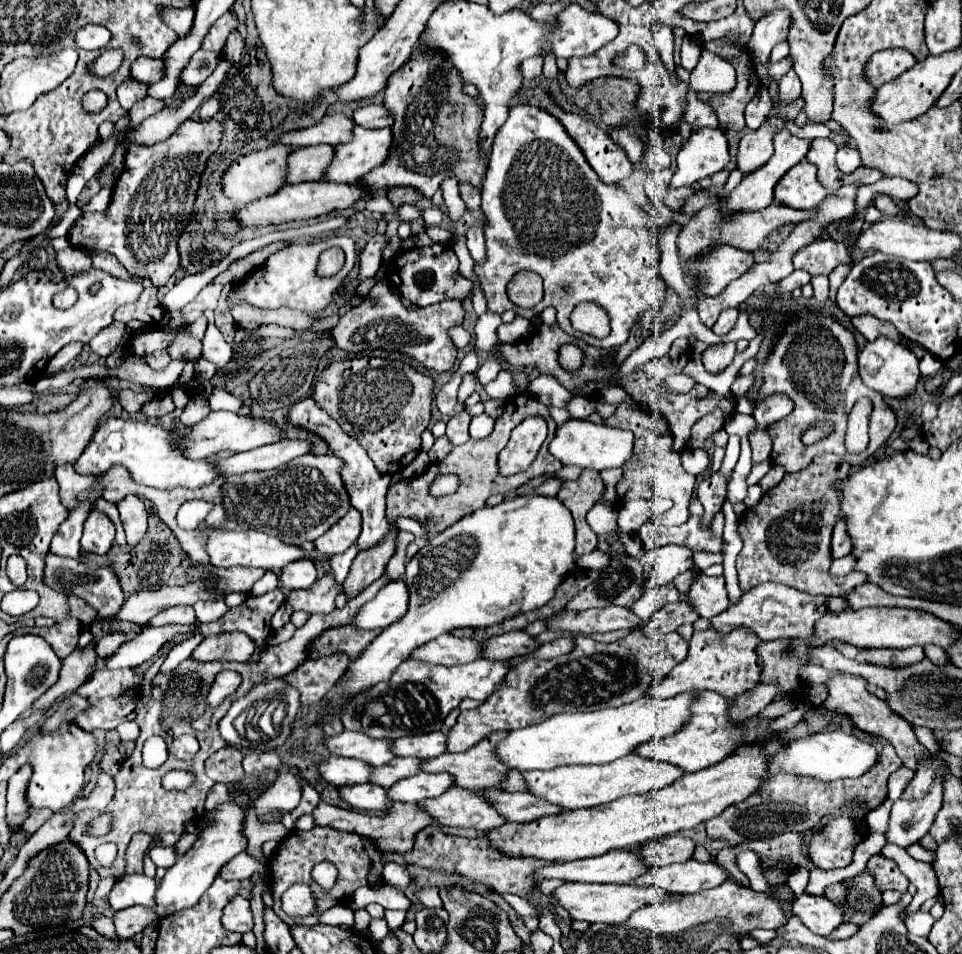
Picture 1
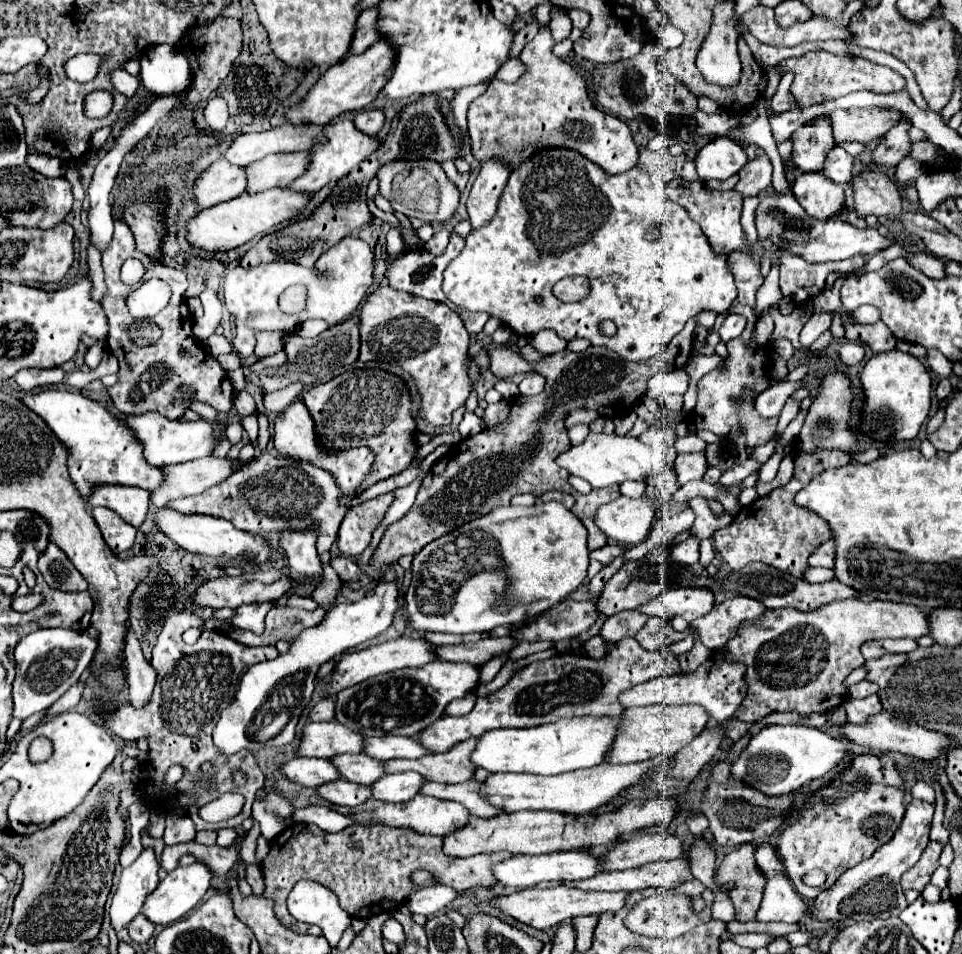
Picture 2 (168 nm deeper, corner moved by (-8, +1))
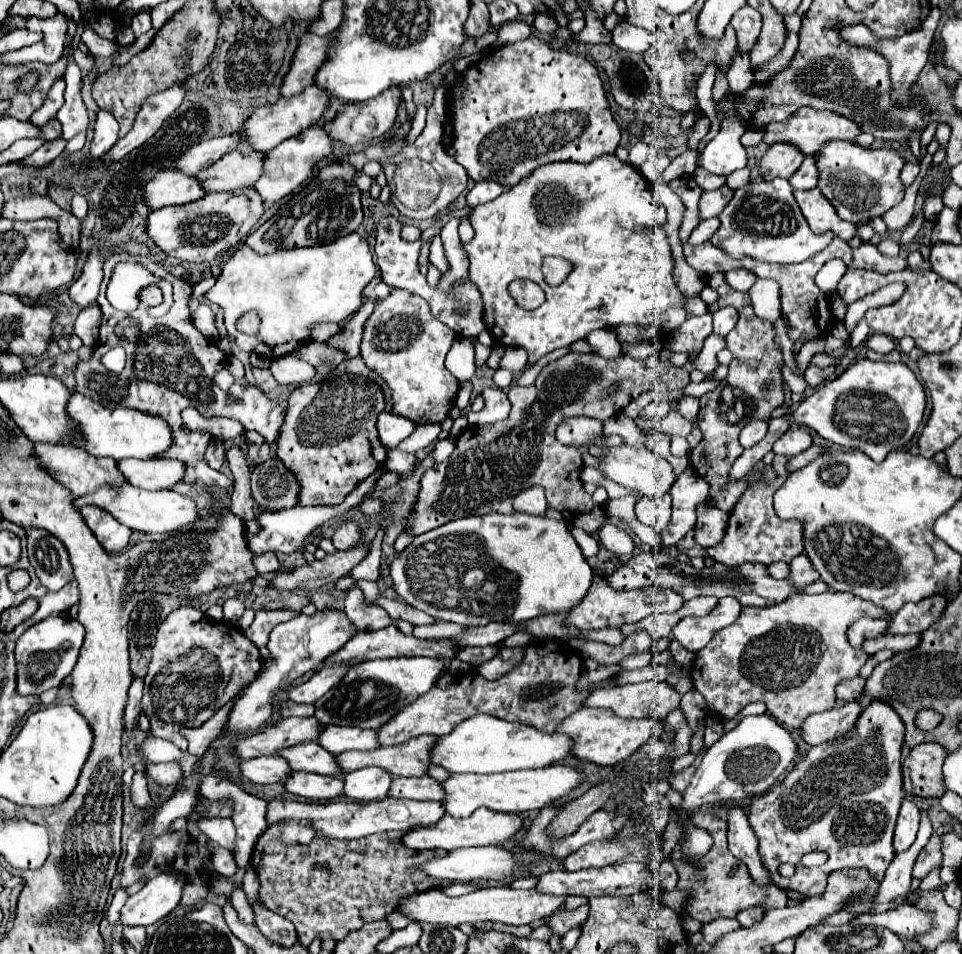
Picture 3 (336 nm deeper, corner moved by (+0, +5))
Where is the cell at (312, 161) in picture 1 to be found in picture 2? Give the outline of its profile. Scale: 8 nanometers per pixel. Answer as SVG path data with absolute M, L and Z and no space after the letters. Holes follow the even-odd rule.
M309 152L273 154L245 166L247 194L257 194L267 188L287 188L289 182L299 178L309 164Z

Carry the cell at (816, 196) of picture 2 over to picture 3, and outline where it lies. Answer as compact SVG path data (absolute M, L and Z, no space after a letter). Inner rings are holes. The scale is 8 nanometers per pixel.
M819 188L797 190L793 194L795 194L795 200L797 200L799 208L803 210L803 216L807 218L807 222L809 222L813 232L833 230L845 242L849 242L851 238L857 236L855 226L851 222L845 222L845 220L841 220L837 216L835 208L831 206L831 202L823 196L823 192Z

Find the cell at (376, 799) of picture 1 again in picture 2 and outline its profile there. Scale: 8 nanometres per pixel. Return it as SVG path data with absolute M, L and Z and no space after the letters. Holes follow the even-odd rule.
M335 780L329 784L321 784L317 788L317 796L329 800L331 804L353 808L363 804L367 798L371 798L371 788L365 788L361 784L353 784L347 780Z

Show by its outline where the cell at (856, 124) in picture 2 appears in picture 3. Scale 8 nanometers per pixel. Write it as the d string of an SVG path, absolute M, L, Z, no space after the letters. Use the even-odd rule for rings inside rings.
M799 108L793 116L785 118L783 122L777 124L769 124L769 128L765 128L765 142L767 144L775 144L777 140L787 140L791 144L797 144L797 148L801 148L803 154L815 154L819 152L827 142L831 140L855 140L863 130L849 118L831 112L831 110L815 110L815 108Z

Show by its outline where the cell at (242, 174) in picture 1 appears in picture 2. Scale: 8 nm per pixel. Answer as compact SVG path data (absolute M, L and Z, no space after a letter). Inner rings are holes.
M215 160L195 180L193 202L199 208L209 208L243 194L245 186L247 180L241 166L227 164L225 160Z

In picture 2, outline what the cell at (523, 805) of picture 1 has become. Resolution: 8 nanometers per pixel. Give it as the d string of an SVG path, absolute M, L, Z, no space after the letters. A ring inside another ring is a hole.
M467 780L461 784L439 784L439 782L425 782L421 786L419 794L427 794L439 800L453 800L463 804L473 816L497 816L501 814L497 808L493 808L491 804L487 804L481 796L479 796L479 788L481 782L475 780Z

